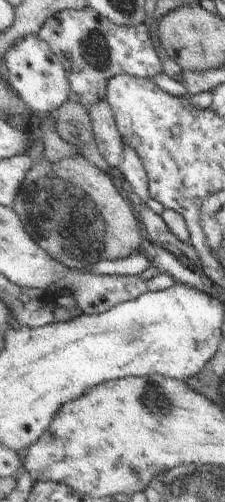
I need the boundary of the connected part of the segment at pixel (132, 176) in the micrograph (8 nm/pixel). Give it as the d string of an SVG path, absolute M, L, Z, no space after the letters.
M124 144L123 160L121 160L118 170L127 182L130 184L133 192L140 199L140 205L149 204L151 202L151 194L148 188L148 178L145 166L141 162L141 158L137 156L137 152L133 148L129 148Z

